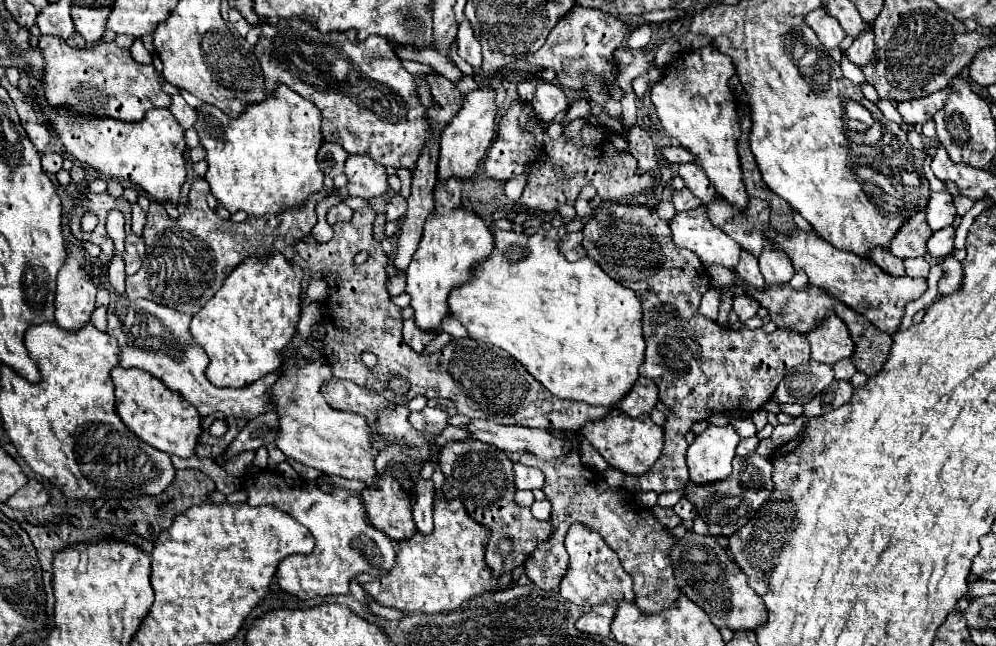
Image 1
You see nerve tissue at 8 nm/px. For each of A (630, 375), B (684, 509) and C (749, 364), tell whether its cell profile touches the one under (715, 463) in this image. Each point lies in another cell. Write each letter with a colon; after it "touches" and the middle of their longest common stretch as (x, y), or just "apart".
A: apart
B: apart
C: touches (686, 463)

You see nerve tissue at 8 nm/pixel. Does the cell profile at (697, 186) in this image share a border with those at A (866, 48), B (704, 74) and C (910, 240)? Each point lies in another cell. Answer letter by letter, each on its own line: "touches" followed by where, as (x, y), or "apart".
A: apart
B: touches (708, 177)
C: apart

